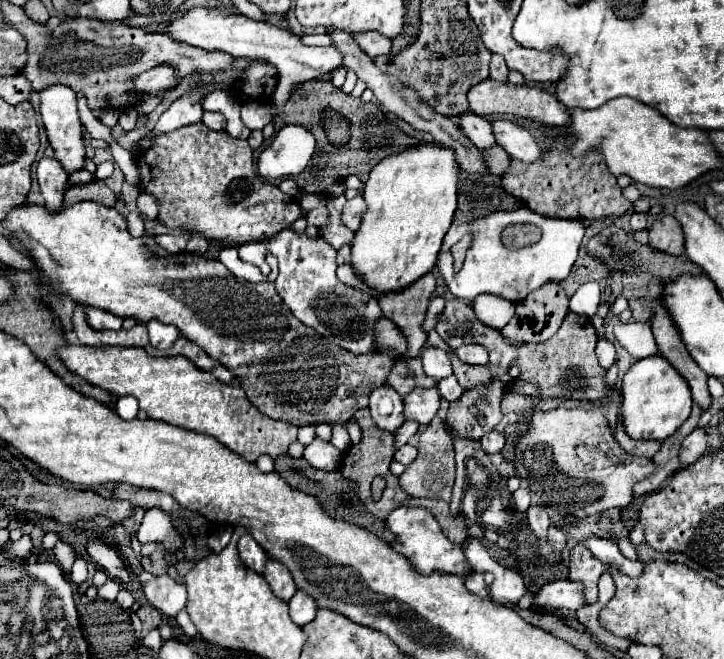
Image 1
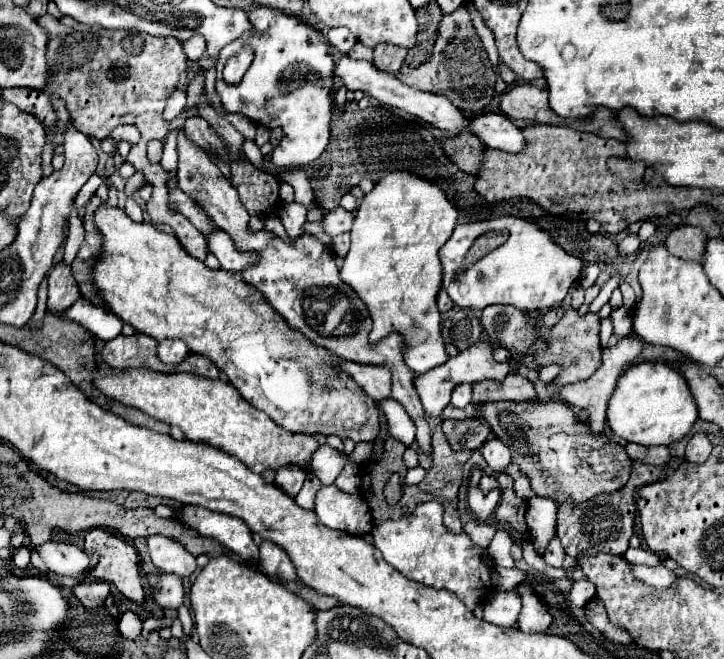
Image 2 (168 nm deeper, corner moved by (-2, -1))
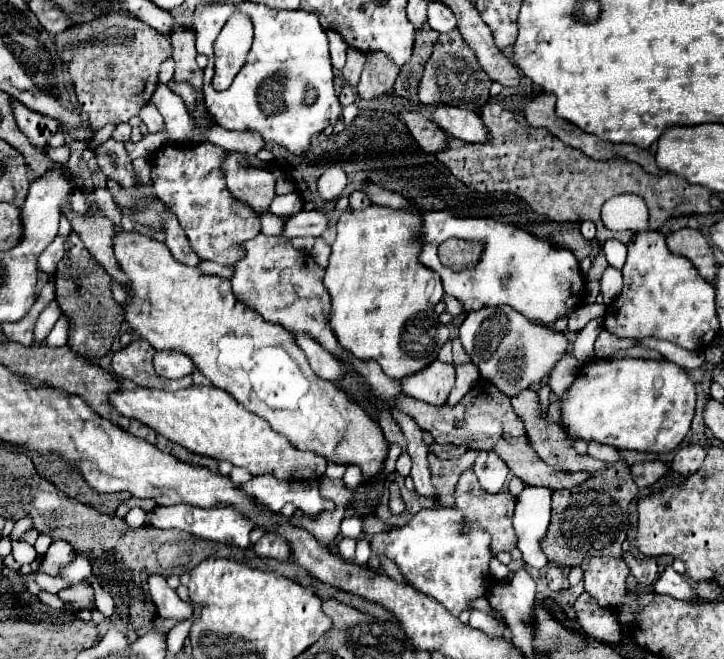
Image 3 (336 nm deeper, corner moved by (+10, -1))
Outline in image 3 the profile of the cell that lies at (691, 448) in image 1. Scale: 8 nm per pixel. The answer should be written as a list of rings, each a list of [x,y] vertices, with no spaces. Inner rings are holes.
[[[688,445],[688,447],[682,447],[676,451],[674,455],[674,461],[672,461],[672,471],[680,473],[682,477],[690,477],[704,461],[706,457],[706,449],[700,447],[700,445]]]

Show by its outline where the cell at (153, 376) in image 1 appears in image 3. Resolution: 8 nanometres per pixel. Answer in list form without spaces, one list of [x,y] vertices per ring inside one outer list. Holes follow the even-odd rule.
[[[188,387],[180,391],[158,389],[124,389],[110,395],[112,405],[124,415],[138,419],[152,427],[162,437],[182,445],[184,449],[212,457],[216,461],[230,461],[236,467],[248,469],[252,475],[276,475],[284,481],[316,481],[324,477],[326,459],[296,449],[284,435],[274,431],[262,417],[246,411],[226,391],[216,387]]]

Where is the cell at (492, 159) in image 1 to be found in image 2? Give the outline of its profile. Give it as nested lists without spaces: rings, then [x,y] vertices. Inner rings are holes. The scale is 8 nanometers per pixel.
[[[468,131],[450,135],[444,143],[444,151],[452,159],[452,163],[456,163],[462,171],[470,175],[478,175],[478,169],[484,161],[484,149],[484,145],[478,147],[478,137]]]

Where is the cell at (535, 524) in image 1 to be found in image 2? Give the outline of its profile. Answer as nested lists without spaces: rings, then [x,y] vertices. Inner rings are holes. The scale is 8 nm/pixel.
[[[558,535],[552,537],[552,541],[548,543],[548,549],[544,551],[544,561],[552,567],[562,567],[562,561],[564,561],[564,549],[560,545],[560,539]]]

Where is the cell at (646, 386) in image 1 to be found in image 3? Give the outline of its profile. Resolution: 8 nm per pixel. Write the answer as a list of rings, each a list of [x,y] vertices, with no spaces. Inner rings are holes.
[[[592,357],[588,359],[580,371],[576,373],[572,385],[560,399],[562,419],[560,425],[564,427],[568,439],[582,439],[586,443],[596,441],[604,445],[612,445],[616,449],[632,449],[640,453],[670,453],[674,451],[682,439],[686,437],[692,417],[696,409],[696,385],[688,377],[686,369],[670,363],[666,359],[604,359]]]

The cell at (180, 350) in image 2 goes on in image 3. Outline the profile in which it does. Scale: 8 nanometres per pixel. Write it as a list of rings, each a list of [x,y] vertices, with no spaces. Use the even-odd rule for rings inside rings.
[[[158,351],[154,357],[156,373],[166,379],[178,379],[194,373],[194,363],[190,357],[184,357],[182,353],[170,353],[170,351]]]

